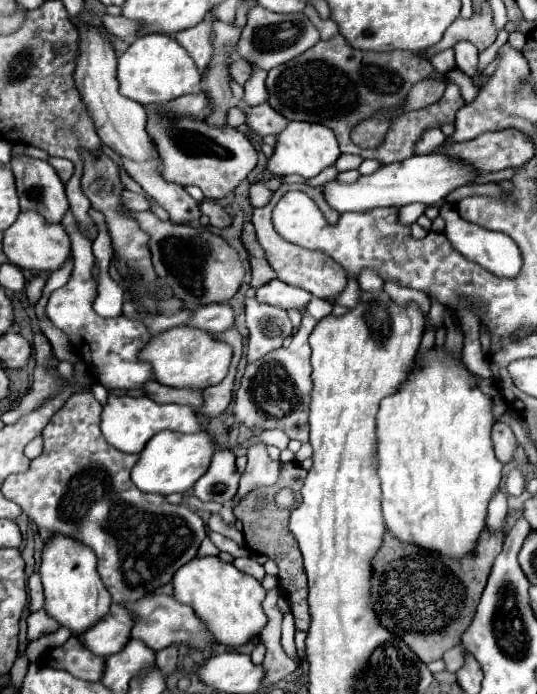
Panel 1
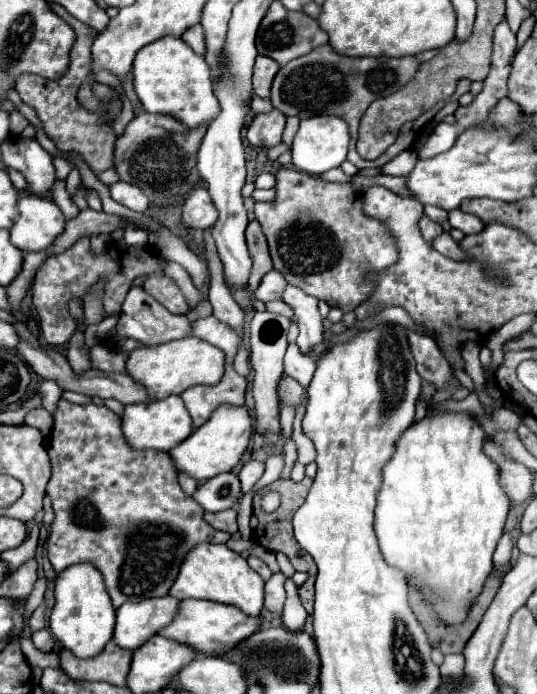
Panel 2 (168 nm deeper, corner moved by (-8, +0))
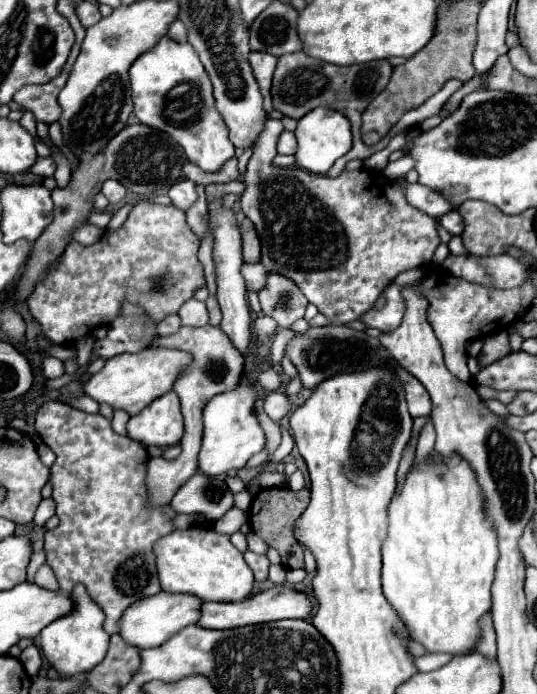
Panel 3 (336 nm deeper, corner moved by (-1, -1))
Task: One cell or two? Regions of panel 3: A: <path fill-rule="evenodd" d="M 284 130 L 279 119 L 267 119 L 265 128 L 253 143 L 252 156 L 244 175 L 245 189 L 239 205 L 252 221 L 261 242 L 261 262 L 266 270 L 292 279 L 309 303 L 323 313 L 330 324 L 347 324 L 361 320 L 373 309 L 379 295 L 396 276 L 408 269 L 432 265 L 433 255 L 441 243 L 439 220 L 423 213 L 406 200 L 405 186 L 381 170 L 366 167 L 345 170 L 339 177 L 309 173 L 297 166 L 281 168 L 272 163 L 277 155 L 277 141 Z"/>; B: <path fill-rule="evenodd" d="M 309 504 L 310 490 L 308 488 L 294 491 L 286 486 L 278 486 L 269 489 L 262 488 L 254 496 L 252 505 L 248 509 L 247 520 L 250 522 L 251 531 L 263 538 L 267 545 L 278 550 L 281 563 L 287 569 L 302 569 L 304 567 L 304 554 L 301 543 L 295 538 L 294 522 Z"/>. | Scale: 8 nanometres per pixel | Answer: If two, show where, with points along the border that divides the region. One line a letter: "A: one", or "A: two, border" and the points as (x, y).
A: one
B: one

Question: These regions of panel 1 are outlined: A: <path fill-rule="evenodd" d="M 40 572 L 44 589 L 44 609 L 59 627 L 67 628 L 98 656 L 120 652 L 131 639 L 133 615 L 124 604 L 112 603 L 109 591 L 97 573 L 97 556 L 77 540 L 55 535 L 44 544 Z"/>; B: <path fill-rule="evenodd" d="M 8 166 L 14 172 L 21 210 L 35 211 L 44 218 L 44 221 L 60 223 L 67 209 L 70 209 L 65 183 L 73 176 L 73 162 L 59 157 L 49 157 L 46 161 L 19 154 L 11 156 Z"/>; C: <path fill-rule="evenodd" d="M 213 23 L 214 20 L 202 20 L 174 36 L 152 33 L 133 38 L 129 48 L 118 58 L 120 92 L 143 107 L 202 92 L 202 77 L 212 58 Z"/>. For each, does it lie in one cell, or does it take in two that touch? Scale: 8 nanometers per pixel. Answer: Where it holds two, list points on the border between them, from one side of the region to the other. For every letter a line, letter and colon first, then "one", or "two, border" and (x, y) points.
A: two, border (111, 602), (109, 610), (78, 637)
B: two, border (48, 161), (56, 172), (64, 183)
C: two, border (174, 36), (174, 39), (187, 52), (202, 76)

